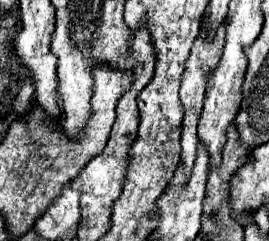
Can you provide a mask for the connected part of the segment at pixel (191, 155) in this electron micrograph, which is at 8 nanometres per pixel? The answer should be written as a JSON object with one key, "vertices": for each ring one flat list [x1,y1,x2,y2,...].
{"vertices":[[220,26,216,30,216,36,212,38,212,42,204,42,204,30,200,32,200,36,196,38,192,52,188,56,188,64,182,76,182,88,180,88,180,100,184,106,184,120,182,120,182,162,186,166,186,172,192,170,194,158,196,158,196,146,198,146,198,136,196,136,196,124,202,112,202,102,204,102,204,90,206,90,206,76,216,68,218,60,220,60,220,50,224,46,224,26]]}

